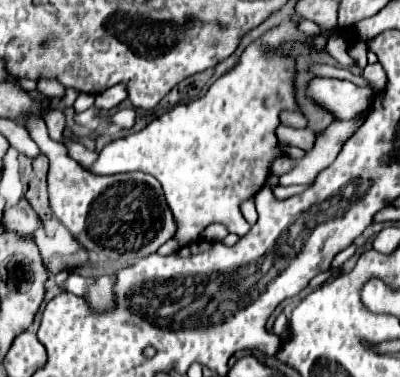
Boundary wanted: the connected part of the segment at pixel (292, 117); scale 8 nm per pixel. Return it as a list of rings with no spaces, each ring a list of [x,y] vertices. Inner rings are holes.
[[[283,111],[281,113],[281,123],[287,125],[287,127],[303,129],[303,127],[307,127],[307,117],[301,115],[299,111]]]

